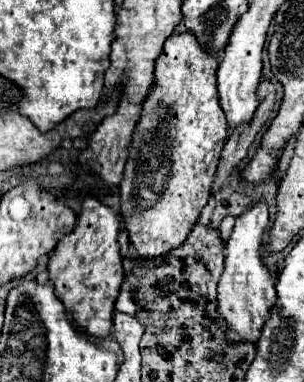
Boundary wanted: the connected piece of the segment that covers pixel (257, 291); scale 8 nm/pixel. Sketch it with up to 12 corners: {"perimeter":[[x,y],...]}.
{"perimeter":[[265,202],[225,244],[217,286],[229,340],[257,342],[275,304]]}

